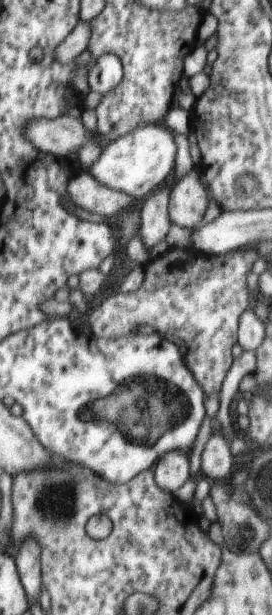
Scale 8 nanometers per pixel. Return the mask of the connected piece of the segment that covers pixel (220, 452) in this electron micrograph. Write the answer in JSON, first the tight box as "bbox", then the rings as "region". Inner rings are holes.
{"bbox":[201,434,234,482],"region":[[[214,434],[209,437],[202,452],[201,470],[211,482],[224,479],[232,471],[234,458],[224,438],[220,437],[220,434]]]}

